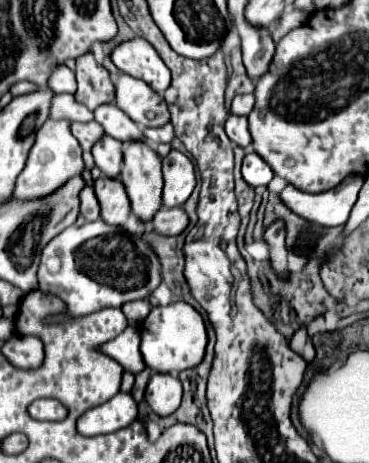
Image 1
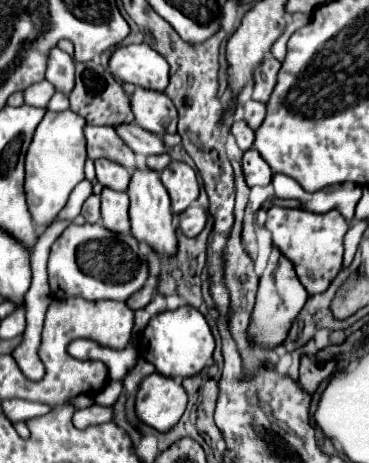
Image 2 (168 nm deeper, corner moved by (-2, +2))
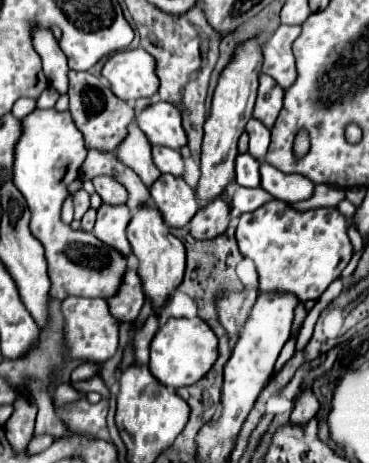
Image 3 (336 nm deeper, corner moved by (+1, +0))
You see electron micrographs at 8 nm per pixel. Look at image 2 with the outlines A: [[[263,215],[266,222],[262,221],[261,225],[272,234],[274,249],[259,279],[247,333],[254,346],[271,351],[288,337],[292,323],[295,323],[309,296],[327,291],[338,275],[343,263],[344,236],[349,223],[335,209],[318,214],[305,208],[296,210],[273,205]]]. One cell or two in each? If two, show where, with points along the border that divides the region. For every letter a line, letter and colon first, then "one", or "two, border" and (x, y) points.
A: two, border (274, 249), (292, 264), (299, 282), (309, 295)

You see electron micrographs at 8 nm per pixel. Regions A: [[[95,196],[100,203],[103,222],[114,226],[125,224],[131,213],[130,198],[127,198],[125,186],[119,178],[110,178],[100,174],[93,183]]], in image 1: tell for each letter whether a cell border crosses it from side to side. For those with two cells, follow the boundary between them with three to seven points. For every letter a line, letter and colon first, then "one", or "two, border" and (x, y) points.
A: one

